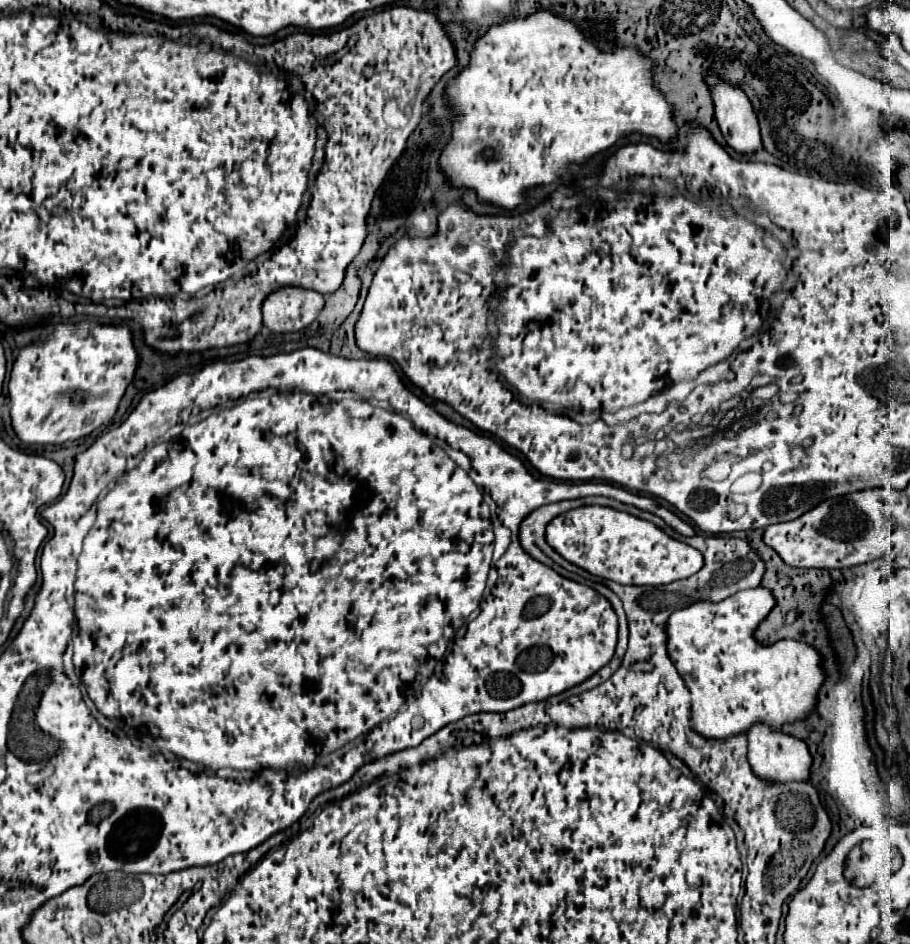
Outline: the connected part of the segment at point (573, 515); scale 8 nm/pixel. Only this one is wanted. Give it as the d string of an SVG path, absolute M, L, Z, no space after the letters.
M584 506L554 518L546 528L546 540L568 562L618 584L670 584L696 574L704 564L696 548L670 538L652 522L604 506Z

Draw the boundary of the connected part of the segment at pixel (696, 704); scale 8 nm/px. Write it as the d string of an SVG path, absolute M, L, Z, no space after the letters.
M758 586L750 590L740 590L722 602L694 602L692 606L670 614L666 622L668 656L674 662L682 680L686 680L686 688L692 694L690 722L700 736L712 740L726 740L748 732L748 728L756 722L762 722L772 728L782 728L784 724L804 720L816 706L818 692L826 680L824 670L820 666L822 658L818 650L808 646L806 642L796 640L780 640L772 646L762 646L752 636L756 626L766 618L766 614L770 614L772 608L774 596L764 586Z

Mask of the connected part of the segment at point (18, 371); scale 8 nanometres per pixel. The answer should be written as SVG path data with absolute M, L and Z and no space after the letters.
M60 326L48 338L26 346L10 374L10 418L24 444L64 444L78 440L110 420L134 378L138 354L128 328Z

